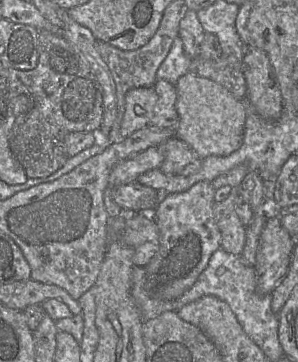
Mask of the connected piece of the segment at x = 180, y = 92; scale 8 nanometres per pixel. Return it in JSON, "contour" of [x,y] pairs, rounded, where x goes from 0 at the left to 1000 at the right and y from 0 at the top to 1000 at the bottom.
{"contour":[[[638,199],[601,215],[591,249],[601,334],[587,376],[638,403],[674,439],[705,428],[762,431],[809,406],[829,320],[822,279],[792,273],[745,235]]]}

